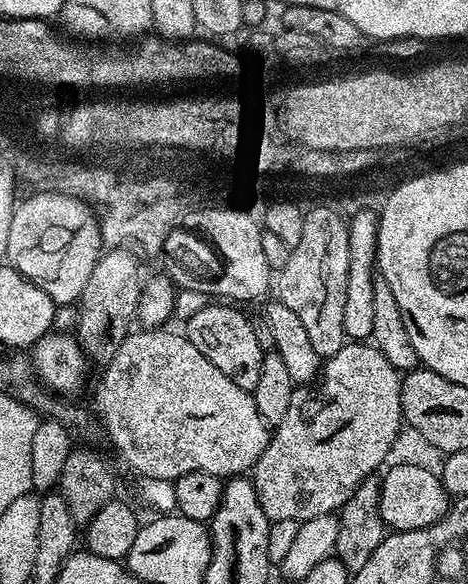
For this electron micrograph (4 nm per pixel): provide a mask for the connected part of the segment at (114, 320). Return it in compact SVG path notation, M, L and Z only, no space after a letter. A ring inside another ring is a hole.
M124 246L106 250L101 259L91 269L91 278L76 304L79 313L75 338L86 356L97 358L101 365L113 360L113 354L123 345L123 341L131 333L129 322L137 319L137 306L143 286L143 274L137 259L131 250Z

